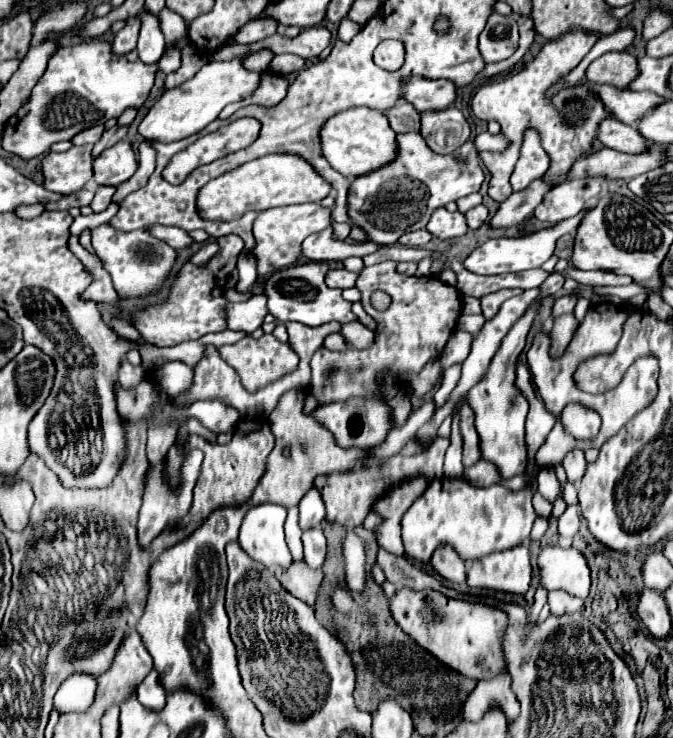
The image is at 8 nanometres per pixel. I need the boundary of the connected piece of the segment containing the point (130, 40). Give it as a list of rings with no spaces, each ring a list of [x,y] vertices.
[[[129,18],[123,26],[123,30],[119,30],[113,38],[113,52],[119,56],[129,54],[131,50],[135,50],[137,46],[137,36],[139,36],[139,28],[141,28],[141,20],[139,18]]]

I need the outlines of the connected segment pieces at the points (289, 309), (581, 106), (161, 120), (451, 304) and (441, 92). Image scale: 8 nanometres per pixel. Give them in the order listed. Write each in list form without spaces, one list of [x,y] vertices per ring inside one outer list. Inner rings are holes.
[[[301,260],[299,264],[291,264],[291,268],[281,268],[279,272],[273,272],[263,284],[263,294],[267,296],[269,312],[279,322],[295,320],[307,326],[319,326],[331,320],[337,320],[341,324],[355,320],[351,312],[351,302],[347,302],[341,296],[341,290],[333,290],[325,284],[327,270],[329,270],[327,262]]]
[[[585,30],[565,32],[563,36],[549,40],[541,48],[541,52],[523,70],[519,70],[499,82],[483,84],[477,90],[477,94],[473,96],[473,100],[471,100],[473,114],[481,120],[497,120],[501,124],[501,132],[511,142],[511,146],[505,152],[479,152],[485,168],[491,172],[487,194],[495,202],[505,202],[513,192],[511,184],[509,184],[509,176],[519,159],[525,130],[539,132],[543,150],[547,152],[547,156],[551,160],[549,170],[545,172],[545,176],[541,180],[545,180],[553,186],[567,180],[569,170],[575,164],[575,160],[581,156],[587,156],[593,150],[593,142],[597,140],[595,132],[599,128],[599,120],[605,120],[607,116],[611,116],[611,112],[607,112],[605,104],[597,98],[597,94],[591,88],[581,86],[581,84],[559,90],[551,98],[547,98],[547,90],[553,84],[557,84],[559,78],[567,76],[585,58],[585,54],[593,48],[593,44],[597,40],[599,40],[599,36],[587,34]]]
[[[233,58],[229,62],[209,62],[185,84],[173,90],[165,90],[165,94],[153,104],[153,108],[139,124],[139,134],[147,140],[157,142],[183,140],[203,130],[209,122],[213,122],[227,104],[247,98],[257,86],[259,86],[259,74],[247,72],[239,58]]]
[[[383,262],[383,264],[365,268],[357,278],[357,288],[361,292],[361,304],[365,312],[373,316],[373,320],[377,322],[375,342],[365,350],[355,350],[349,346],[343,352],[331,352],[331,350],[319,348],[313,354],[309,392],[321,404],[331,402],[333,398],[339,398],[339,394],[341,394],[341,400],[347,400],[351,396],[381,398],[377,374],[381,374],[383,370],[389,370],[397,376],[401,372],[419,374],[431,358],[441,356],[445,342],[455,330],[457,318],[461,316],[461,294],[457,288],[441,282],[435,276],[417,278],[417,276],[399,274],[395,270],[395,262]],[[377,288],[385,290],[393,298],[389,310],[385,312],[377,312],[369,302],[371,292]],[[331,368],[335,370],[335,374],[327,378],[325,372]],[[333,382],[335,382],[335,388],[333,388]]]
[[[415,76],[403,84],[403,98],[419,112],[439,112],[455,104],[457,86],[451,80],[425,80]]]

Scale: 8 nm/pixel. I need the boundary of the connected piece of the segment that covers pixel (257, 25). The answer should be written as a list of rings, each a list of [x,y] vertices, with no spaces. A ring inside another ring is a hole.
[[[259,18],[259,20],[253,20],[249,24],[245,24],[239,34],[235,36],[235,42],[239,44],[249,44],[249,42],[257,42],[257,40],[263,40],[267,36],[273,36],[277,34],[277,26],[279,22],[275,18]]]

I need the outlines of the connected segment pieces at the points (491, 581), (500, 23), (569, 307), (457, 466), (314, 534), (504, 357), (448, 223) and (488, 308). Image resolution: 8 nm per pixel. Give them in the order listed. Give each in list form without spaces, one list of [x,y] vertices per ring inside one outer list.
[[[529,546],[493,552],[483,560],[473,560],[467,570],[467,584],[471,588],[493,588],[513,594],[525,594],[531,582]]]
[[[491,14],[485,30],[479,36],[479,52],[485,62],[501,62],[515,52],[517,42],[517,22],[511,16]]]
[[[565,294],[557,298],[553,304],[553,316],[561,316],[563,312],[573,312],[577,300],[579,300],[579,294]]]
[[[455,414],[453,418],[453,430],[451,430],[451,446],[445,454],[445,466],[443,466],[445,476],[463,476],[463,464],[461,464],[461,434],[459,434],[459,416]]]
[[[313,528],[303,532],[303,546],[305,546],[305,562],[311,568],[321,568],[327,558],[327,540],[321,528]]]
[[[558,260],[555,265],[553,274],[547,276],[547,280],[539,286],[539,290],[543,292],[541,300],[537,300],[535,304],[531,304],[531,308],[523,314],[523,318],[519,318],[513,328],[507,332],[507,336],[501,342],[501,348],[497,350],[495,358],[491,360],[491,366],[487,370],[487,374],[469,390],[467,400],[471,404],[471,408],[475,410],[475,428],[479,432],[481,438],[481,454],[485,460],[491,460],[493,464],[497,464],[501,476],[513,478],[525,472],[527,466],[527,448],[525,448],[525,416],[529,410],[529,404],[523,396],[523,392],[515,386],[515,362],[517,356],[521,354],[523,346],[525,346],[525,338],[527,332],[531,330],[531,324],[535,322],[539,308],[543,304],[545,298],[553,296],[555,292],[559,292],[559,288],[563,288],[563,270],[569,266],[567,260]]]
[[[443,206],[437,208],[427,224],[427,230],[441,240],[463,236],[469,228],[465,224],[465,216],[461,212],[447,212]]]
[[[499,290],[499,292],[493,292],[493,294],[483,296],[483,298],[481,298],[481,310],[483,310],[483,316],[485,316],[487,320],[491,320],[491,318],[499,312],[501,304],[503,304],[507,298],[517,296],[519,292],[521,292],[521,290]]]

